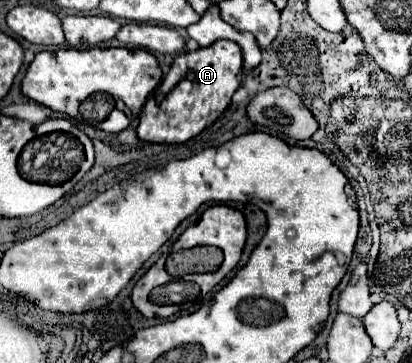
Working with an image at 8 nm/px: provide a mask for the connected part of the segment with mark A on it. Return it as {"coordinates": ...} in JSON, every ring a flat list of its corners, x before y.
{"coordinates":[[217,40,207,48,179,54,169,74,143,106,137,128,139,138,157,144,183,144,201,134,231,104,231,96,241,86,241,64,241,48,231,40]]}

